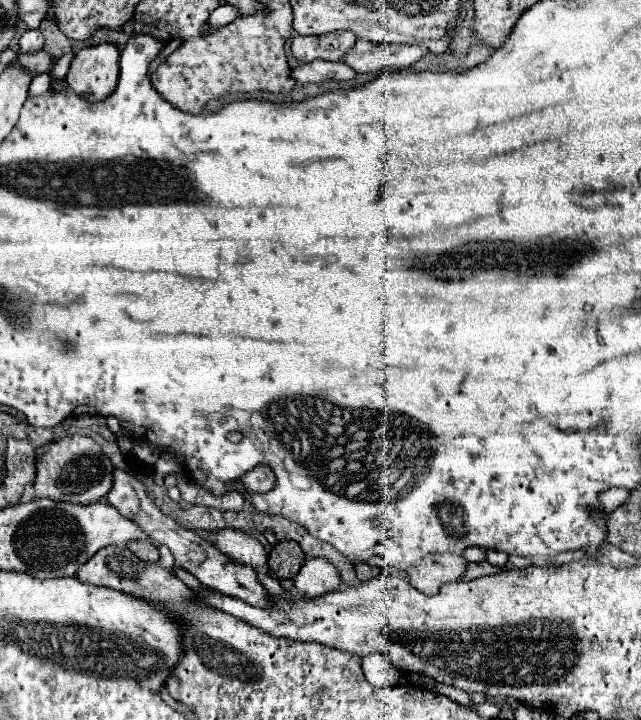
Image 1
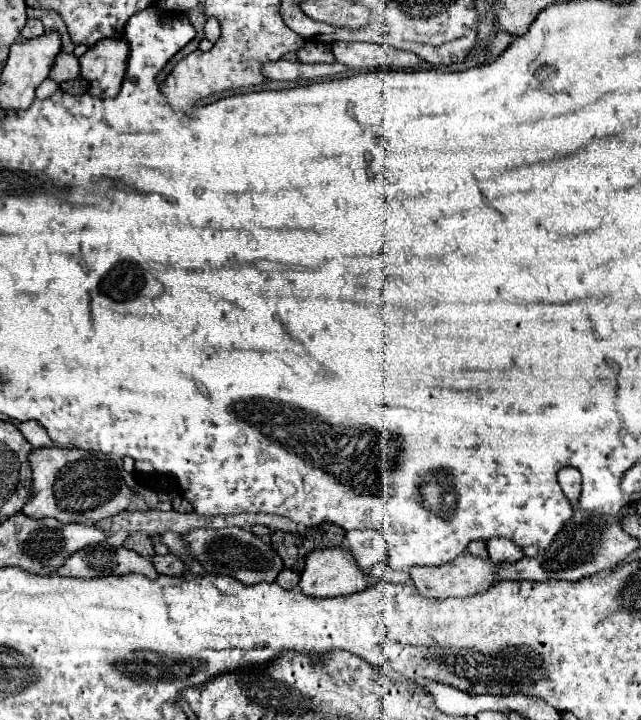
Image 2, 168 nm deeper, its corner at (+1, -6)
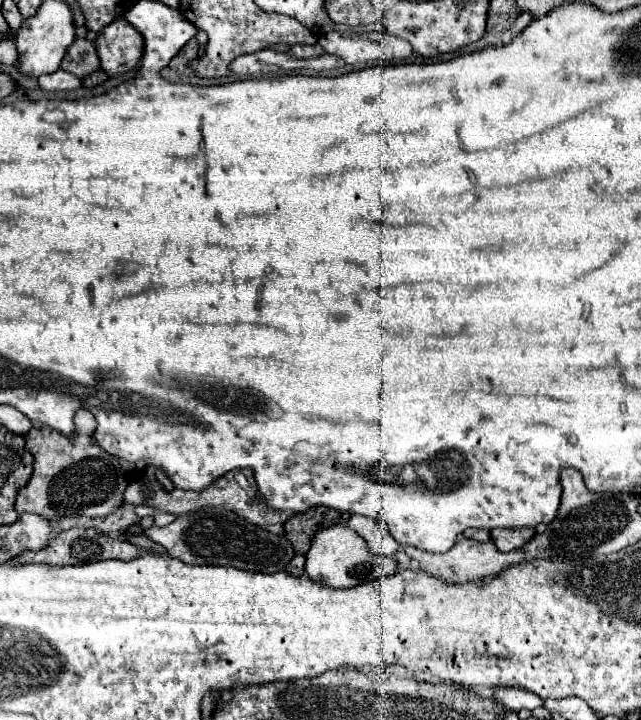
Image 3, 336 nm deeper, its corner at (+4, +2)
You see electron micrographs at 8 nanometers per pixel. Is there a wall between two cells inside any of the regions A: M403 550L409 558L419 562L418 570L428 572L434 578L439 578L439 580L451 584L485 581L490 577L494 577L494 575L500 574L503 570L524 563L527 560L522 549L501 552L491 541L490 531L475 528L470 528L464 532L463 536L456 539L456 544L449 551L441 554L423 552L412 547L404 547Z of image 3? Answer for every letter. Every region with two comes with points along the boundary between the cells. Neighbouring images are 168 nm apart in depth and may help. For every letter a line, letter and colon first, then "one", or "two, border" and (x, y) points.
A: two, border (463, 536), (481, 542), (490, 541)

